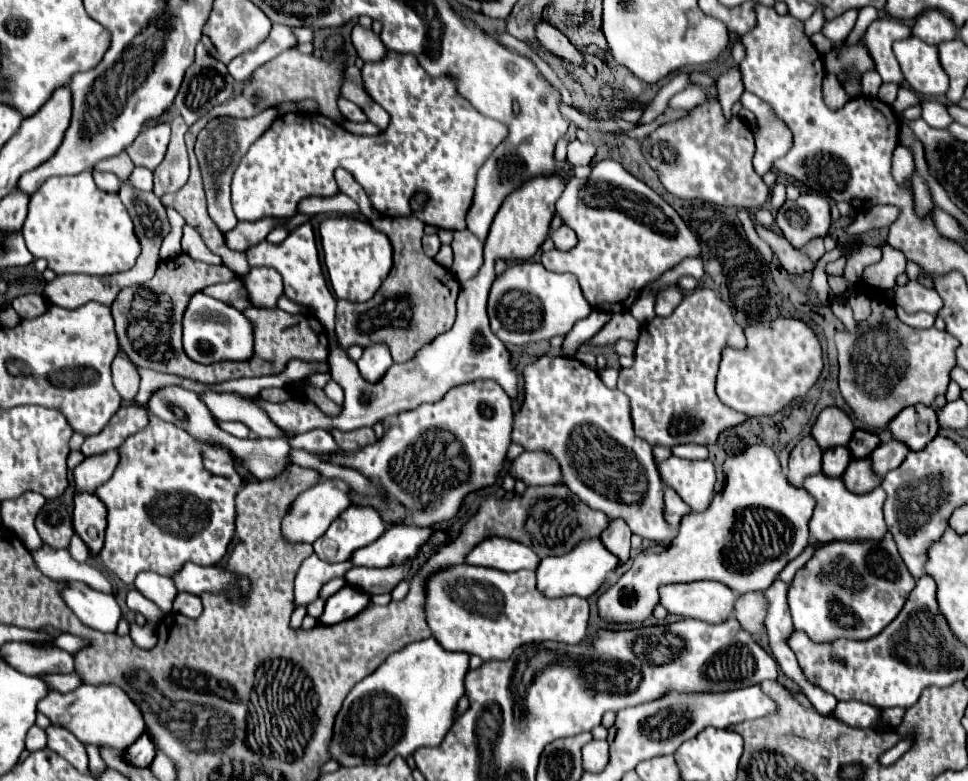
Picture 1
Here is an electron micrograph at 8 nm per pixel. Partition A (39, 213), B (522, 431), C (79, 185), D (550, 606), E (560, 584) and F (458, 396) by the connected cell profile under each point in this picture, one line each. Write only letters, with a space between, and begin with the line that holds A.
A C
B
D
E
F

